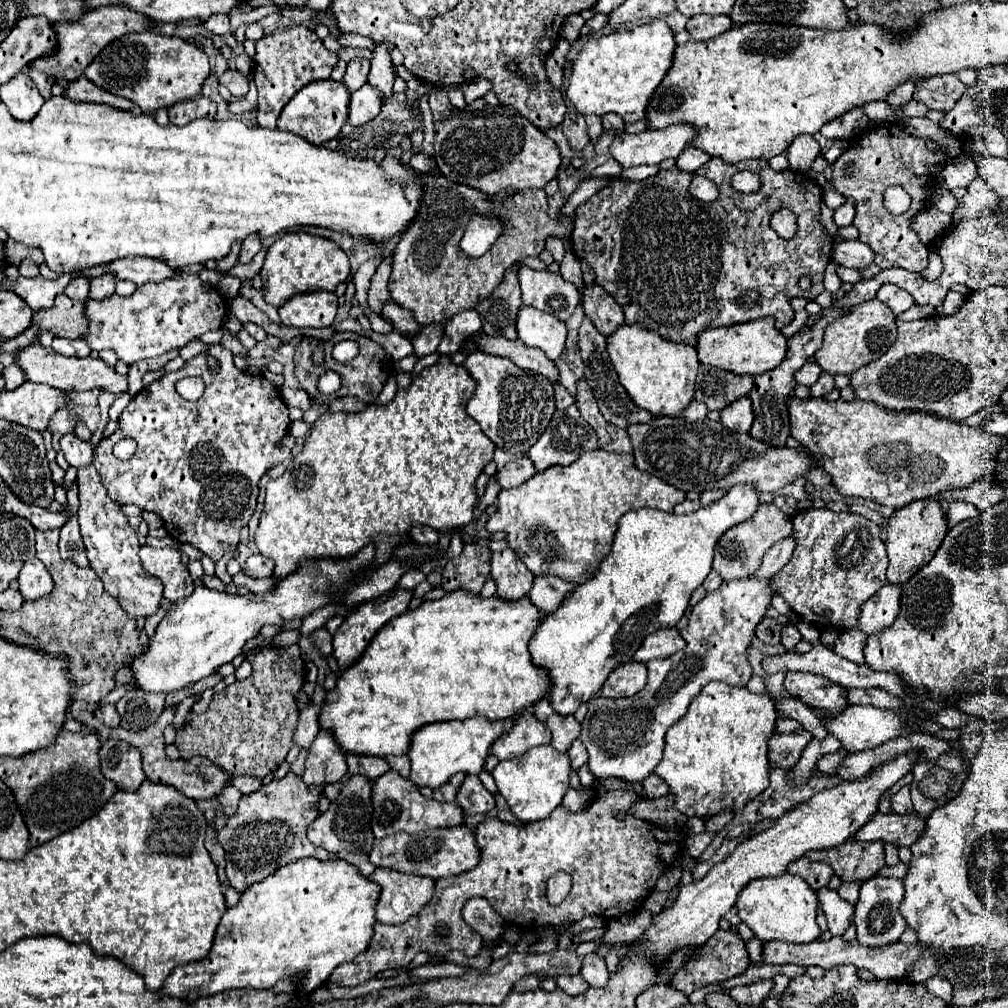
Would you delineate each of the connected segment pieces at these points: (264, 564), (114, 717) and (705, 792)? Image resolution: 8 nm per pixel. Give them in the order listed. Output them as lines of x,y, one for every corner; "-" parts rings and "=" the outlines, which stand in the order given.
251,555
243,565
243,573
249,577
271,577
273,575
273,561
261,555
=
103,705
95,709
95,717
105,723
107,727
119,727
119,713
115,709
115,705
=
709,683
691,701
689,711
665,735
665,757
655,773
667,783
669,795
675,797
675,809
685,817
709,819
721,811
741,811
753,797
769,787
767,739
773,735
777,721
775,703
769,695
751,693
747,687
729,687
727,683

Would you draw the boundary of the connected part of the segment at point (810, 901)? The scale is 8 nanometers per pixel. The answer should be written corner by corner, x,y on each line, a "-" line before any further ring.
783,873
781,877
761,877
755,881
749,881
745,885
745,889
739,893
737,897
737,911
741,921
755,933
755,937
759,937
763,943
777,939
777,941
795,941
795,943
809,943
819,939
819,925
815,923
815,909
817,909
817,893
807,885
807,881

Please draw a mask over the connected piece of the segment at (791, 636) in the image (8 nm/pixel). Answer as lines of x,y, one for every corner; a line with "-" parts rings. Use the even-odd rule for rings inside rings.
791,623
791,625
787,625
787,627
783,629
781,643
783,643
783,647
785,647
785,649
793,649
801,639
803,639
803,635
799,633
799,629
797,629
797,625
795,625
795,623

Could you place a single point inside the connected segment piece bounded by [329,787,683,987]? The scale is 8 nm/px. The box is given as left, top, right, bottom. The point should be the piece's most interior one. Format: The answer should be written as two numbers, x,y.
615,864

